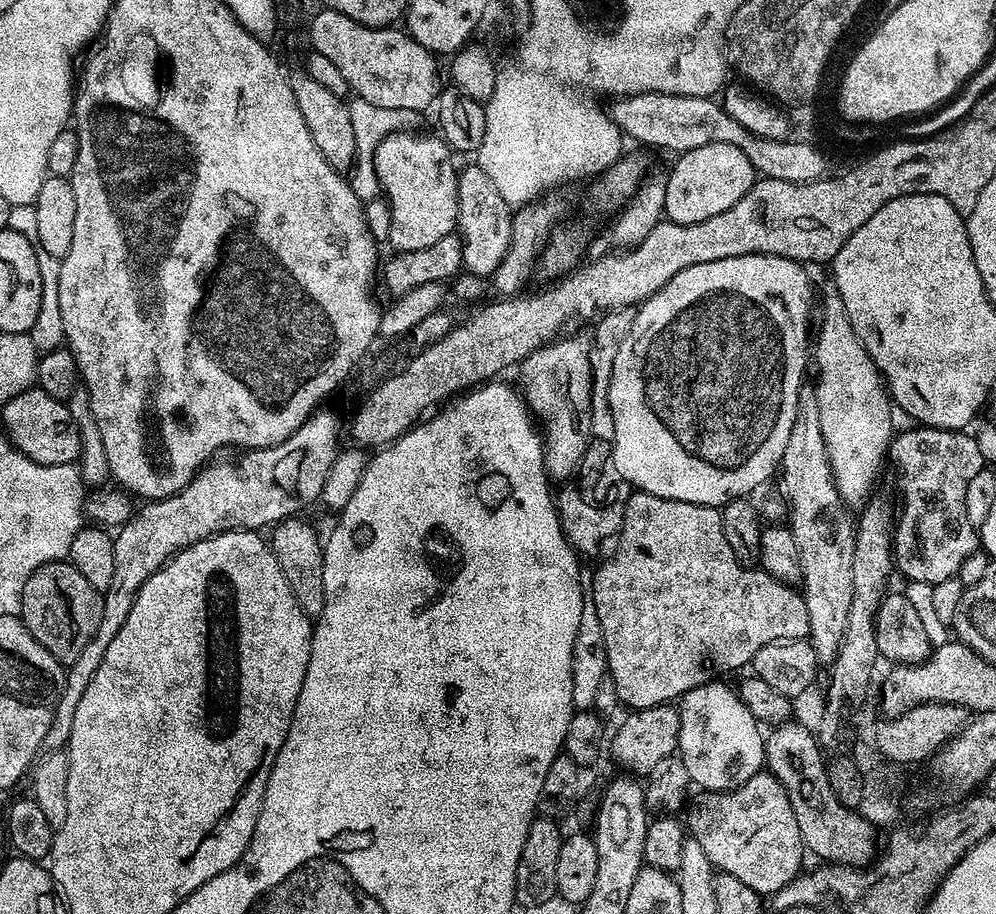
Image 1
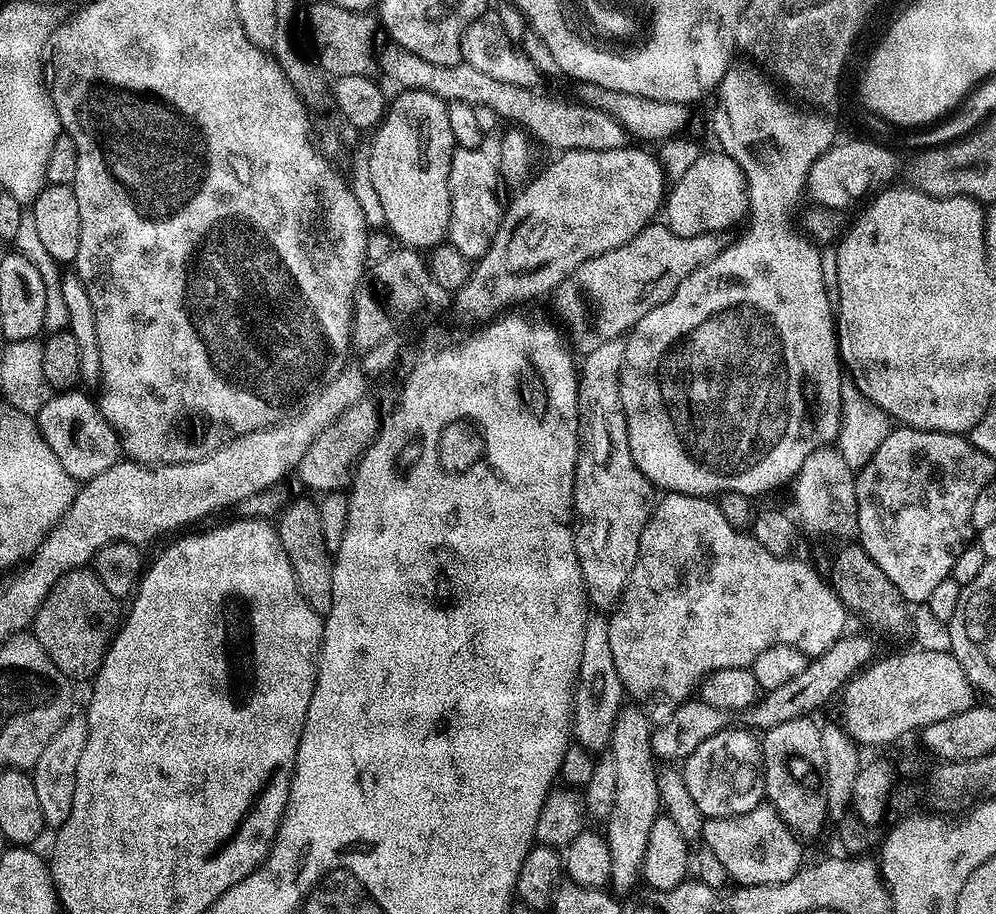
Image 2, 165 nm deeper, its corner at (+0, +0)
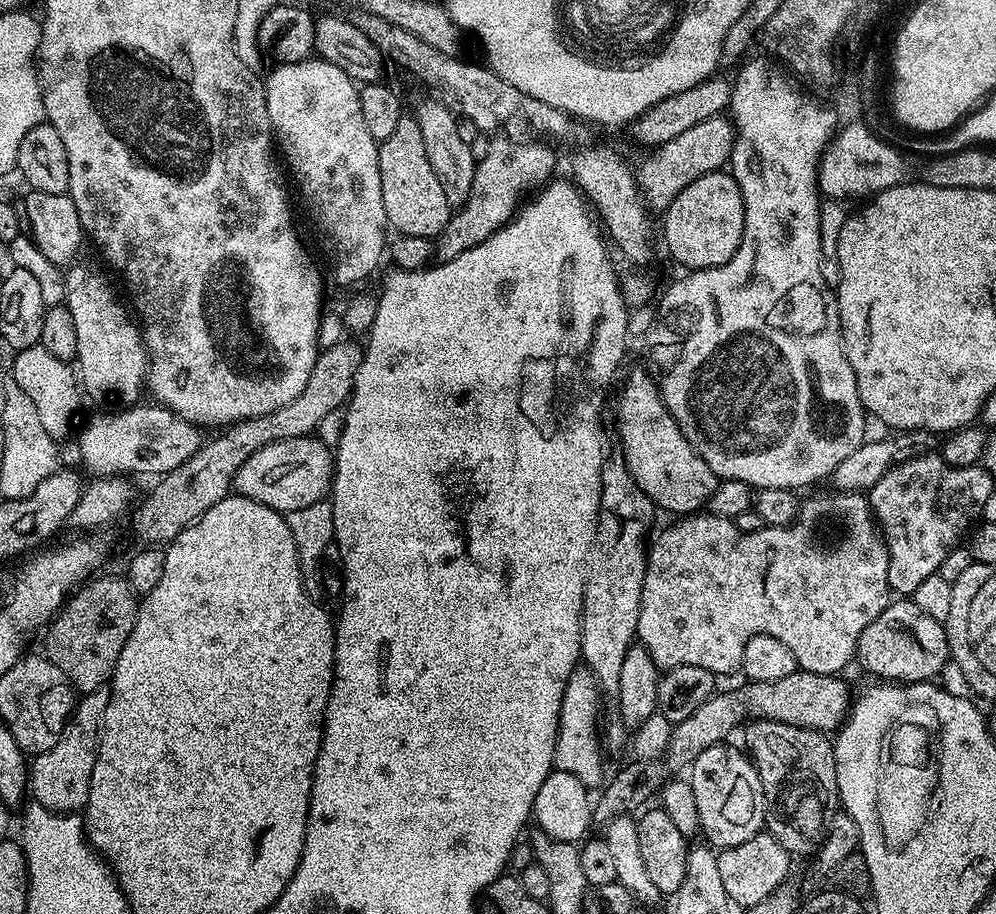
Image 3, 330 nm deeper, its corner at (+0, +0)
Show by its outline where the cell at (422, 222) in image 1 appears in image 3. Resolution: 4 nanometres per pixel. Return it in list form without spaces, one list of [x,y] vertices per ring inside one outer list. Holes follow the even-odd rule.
[[[405,114],[394,134],[379,141],[378,147],[382,206],[386,210],[388,224],[396,227],[395,231],[402,235],[438,237],[454,213],[454,208],[448,203],[442,182],[438,182],[438,174],[434,174],[434,166],[430,166],[430,158],[426,158],[426,142],[422,142],[422,130],[415,115]]]

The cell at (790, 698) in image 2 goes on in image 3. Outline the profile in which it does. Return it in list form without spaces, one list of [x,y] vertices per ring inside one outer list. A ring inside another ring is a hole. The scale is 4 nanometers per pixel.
[[[896,598],[888,603],[886,610],[862,630],[862,638],[856,647],[858,664],[868,672],[873,672],[873,677],[884,682],[903,682],[905,684],[918,684],[921,682],[932,682],[940,675],[940,671],[950,663],[950,653],[948,651],[948,635],[943,623],[930,614],[918,610],[918,606],[910,598]]]

